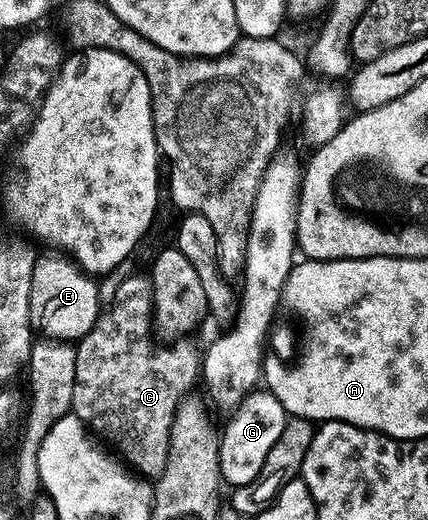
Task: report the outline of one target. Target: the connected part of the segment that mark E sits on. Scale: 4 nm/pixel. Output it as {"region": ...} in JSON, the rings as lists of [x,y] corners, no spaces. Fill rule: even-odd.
{"region":[[[63,254],[36,255],[29,286],[29,318],[32,329],[49,340],[78,342],[101,315],[98,283],[74,260]]]}

